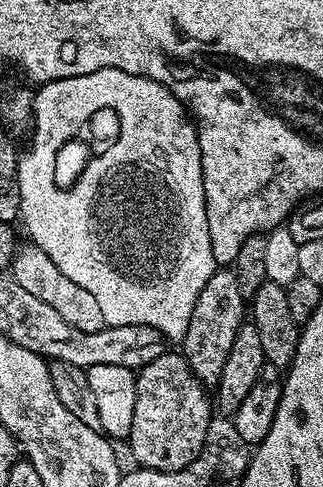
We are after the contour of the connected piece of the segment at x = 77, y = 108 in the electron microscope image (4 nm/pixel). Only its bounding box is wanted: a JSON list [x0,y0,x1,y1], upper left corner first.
[20,68,216,342]

